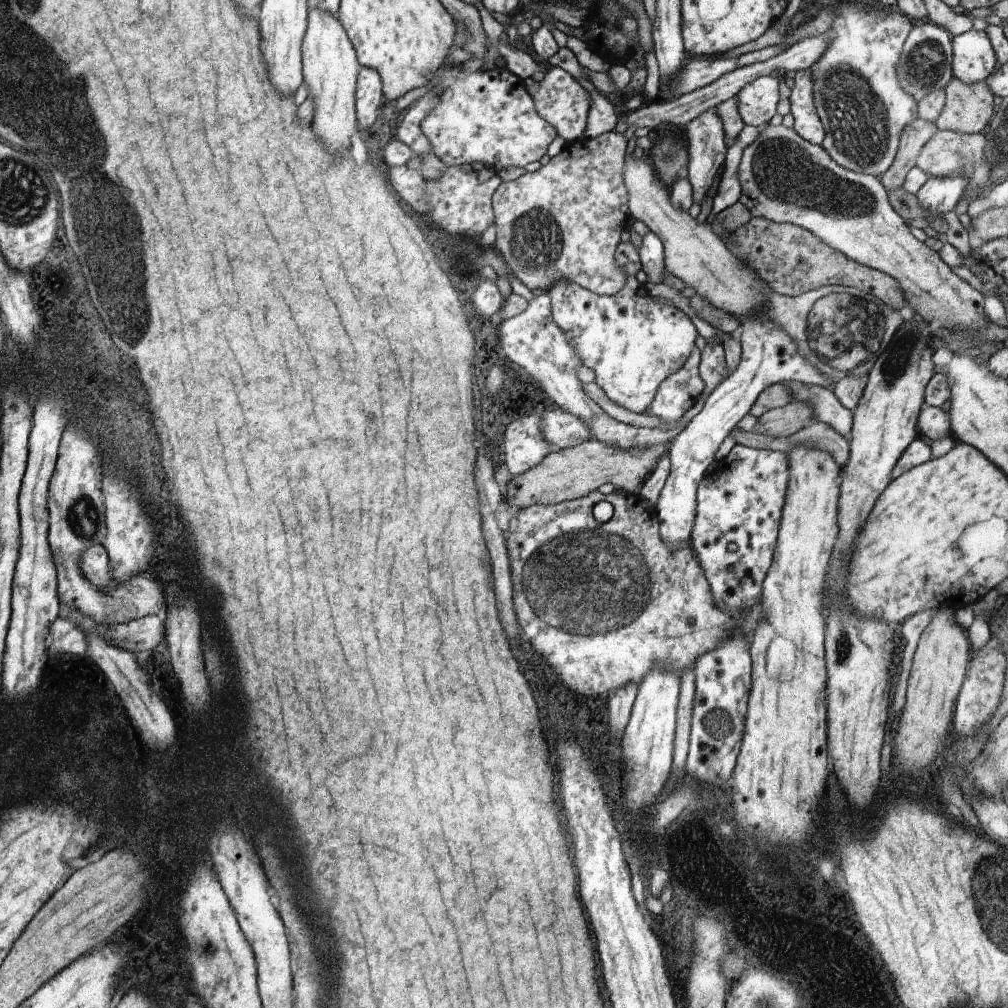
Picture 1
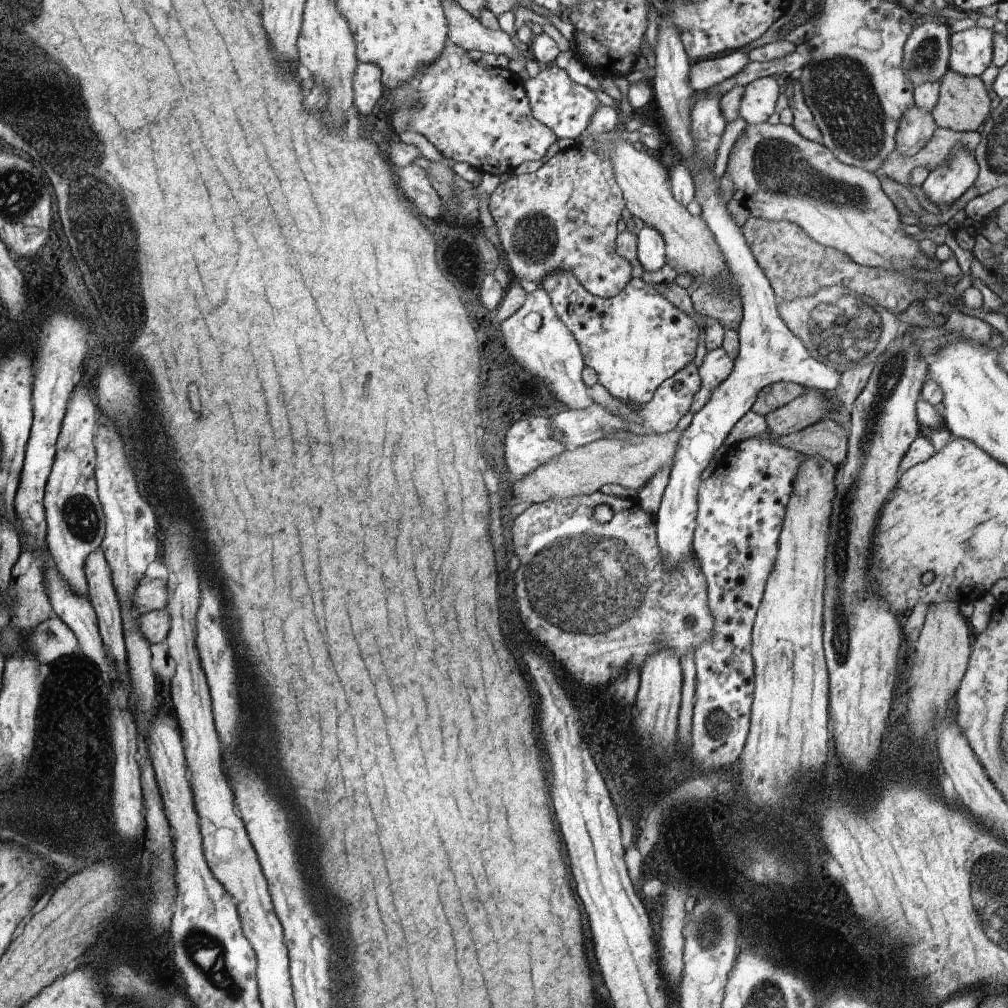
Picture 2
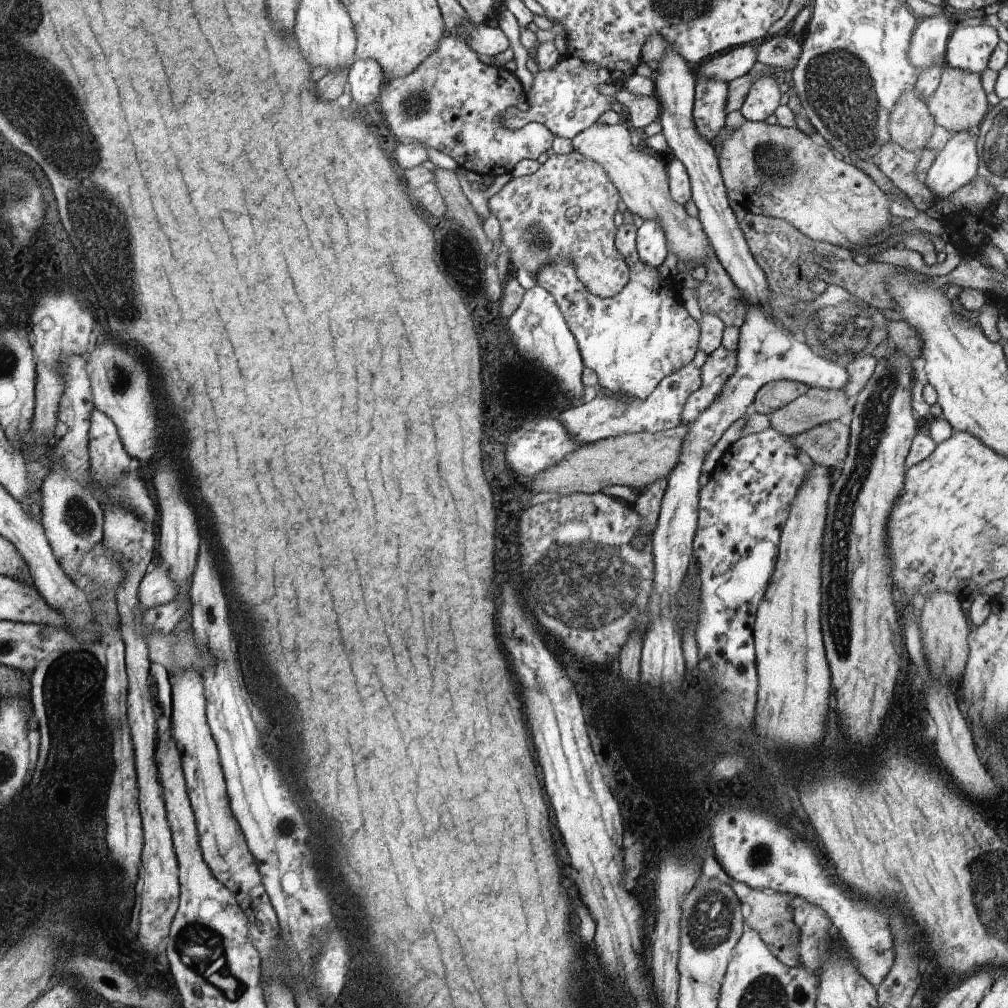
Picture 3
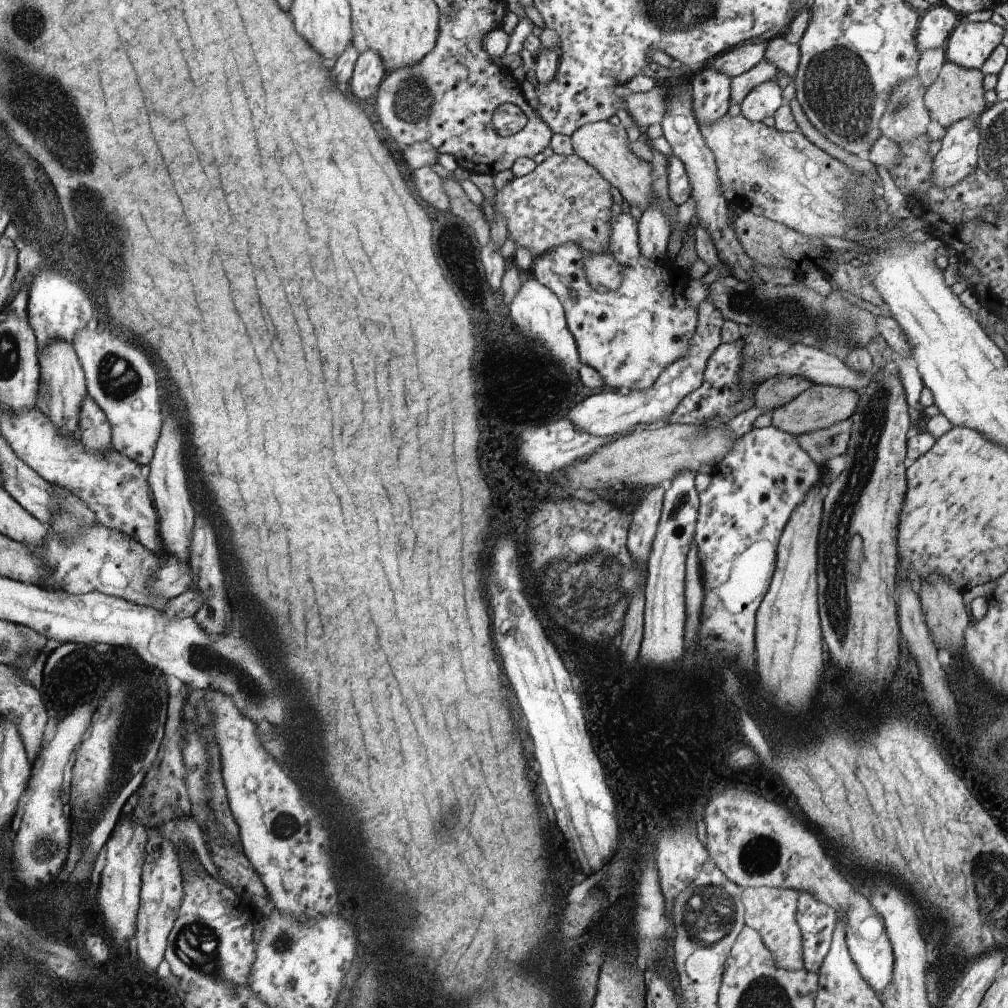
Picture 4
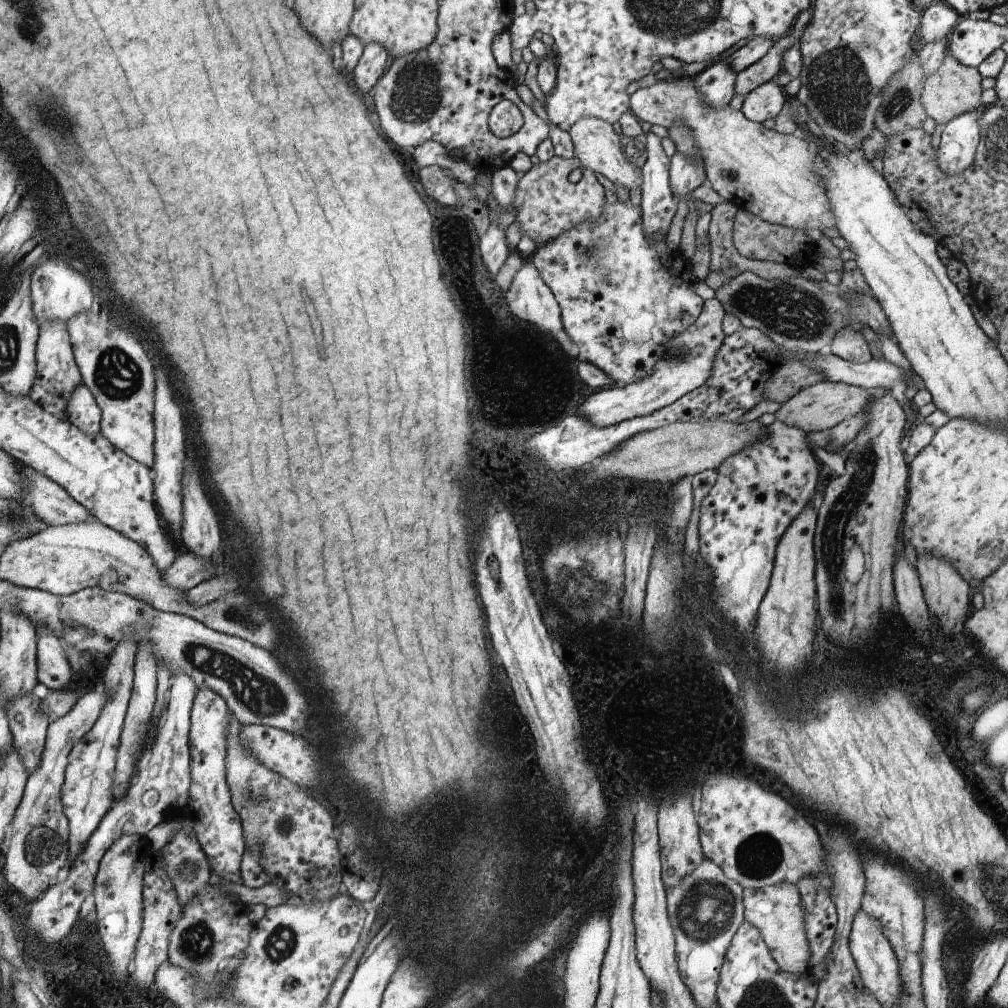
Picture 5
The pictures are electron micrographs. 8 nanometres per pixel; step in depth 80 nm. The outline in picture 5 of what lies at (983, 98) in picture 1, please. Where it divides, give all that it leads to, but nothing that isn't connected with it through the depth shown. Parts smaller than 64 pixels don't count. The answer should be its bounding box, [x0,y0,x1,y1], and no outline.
[920,54,985,125]

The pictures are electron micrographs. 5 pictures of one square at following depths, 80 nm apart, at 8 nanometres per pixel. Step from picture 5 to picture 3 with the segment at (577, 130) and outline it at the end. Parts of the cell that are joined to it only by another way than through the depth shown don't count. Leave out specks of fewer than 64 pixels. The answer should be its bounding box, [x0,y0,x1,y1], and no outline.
[572,123,711,267]

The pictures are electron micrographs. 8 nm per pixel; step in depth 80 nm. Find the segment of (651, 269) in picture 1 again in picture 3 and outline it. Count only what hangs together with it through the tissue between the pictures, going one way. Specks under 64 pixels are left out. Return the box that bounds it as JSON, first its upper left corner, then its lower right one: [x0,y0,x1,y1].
[637,220,667,268]

